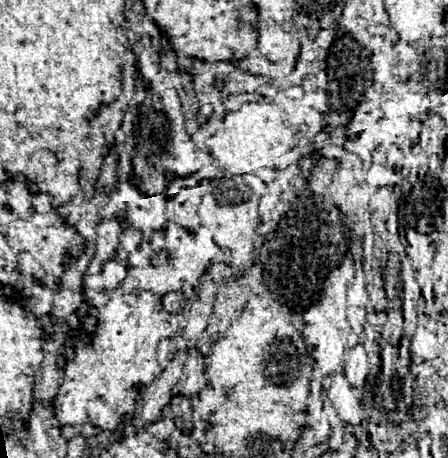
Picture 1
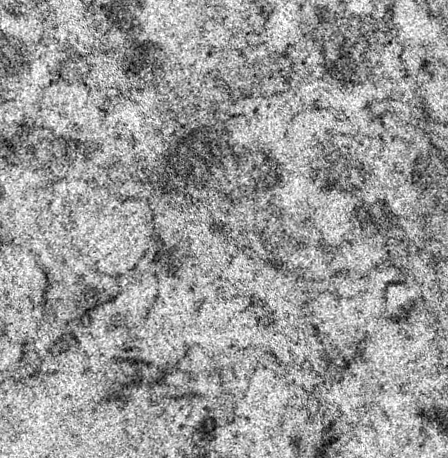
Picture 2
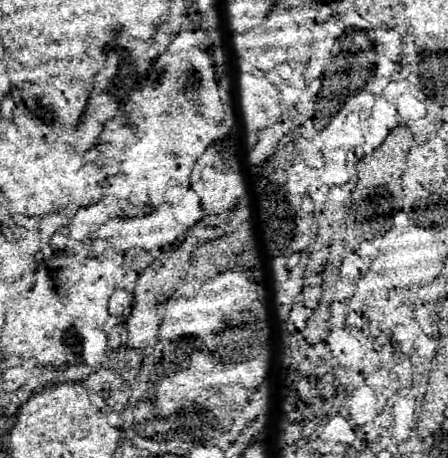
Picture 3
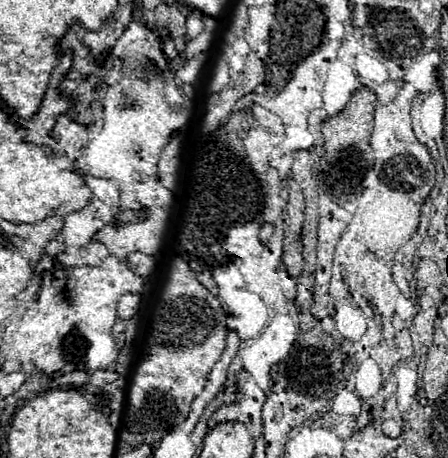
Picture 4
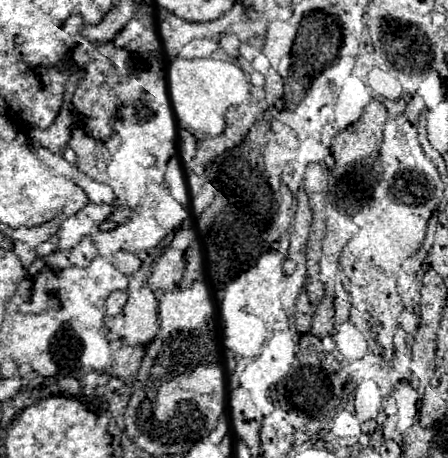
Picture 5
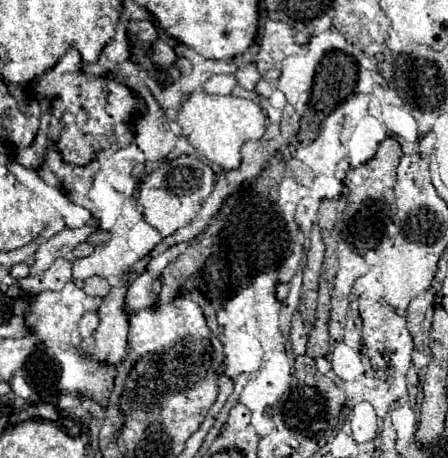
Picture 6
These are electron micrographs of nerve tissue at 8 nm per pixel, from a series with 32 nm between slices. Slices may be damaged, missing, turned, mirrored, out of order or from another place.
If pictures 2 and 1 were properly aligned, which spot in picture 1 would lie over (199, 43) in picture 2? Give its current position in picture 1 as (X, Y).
(434, 257)

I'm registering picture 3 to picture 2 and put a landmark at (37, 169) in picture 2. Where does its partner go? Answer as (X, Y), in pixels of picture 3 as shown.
(326, 66)

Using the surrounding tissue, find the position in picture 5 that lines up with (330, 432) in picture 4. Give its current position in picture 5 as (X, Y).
(330, 453)

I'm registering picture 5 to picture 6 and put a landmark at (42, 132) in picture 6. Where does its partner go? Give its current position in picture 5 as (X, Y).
(62, 110)

